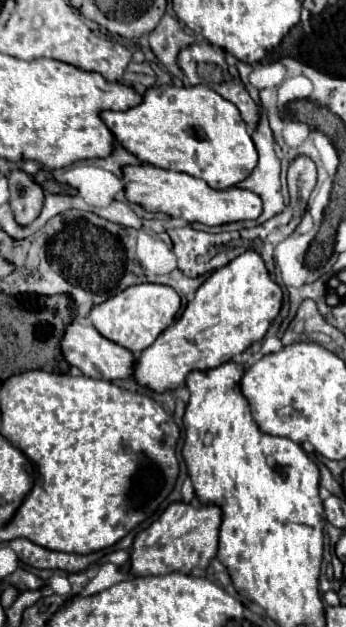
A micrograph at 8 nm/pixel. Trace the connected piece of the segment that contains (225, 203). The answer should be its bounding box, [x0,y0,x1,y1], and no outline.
[124,165,262,225]

